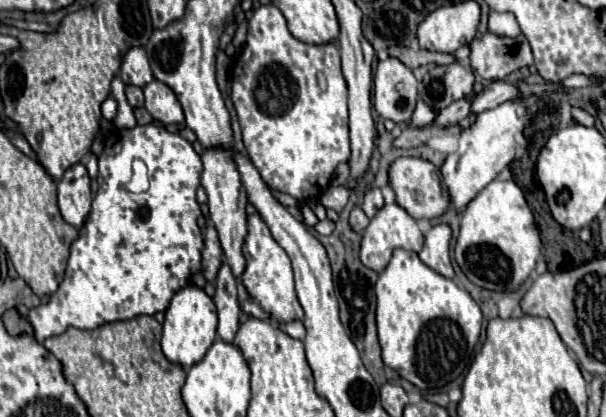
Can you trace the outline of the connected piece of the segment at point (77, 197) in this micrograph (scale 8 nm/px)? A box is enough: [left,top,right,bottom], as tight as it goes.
[58,164,92,230]

